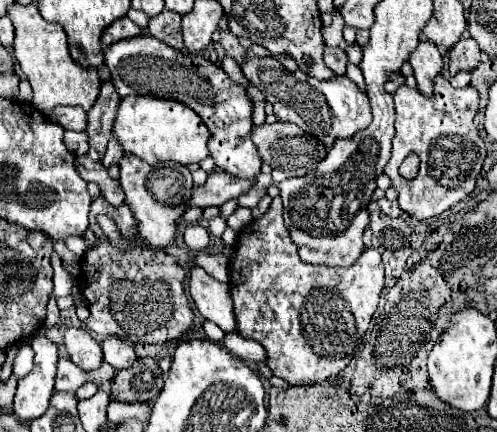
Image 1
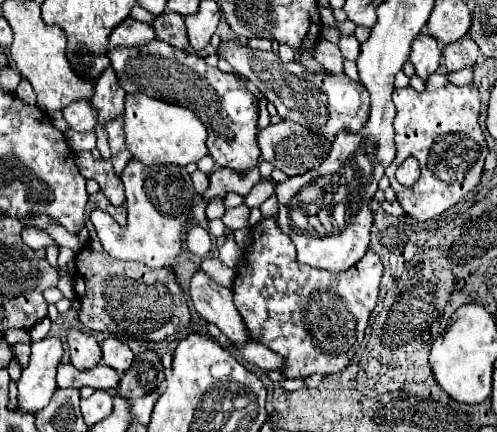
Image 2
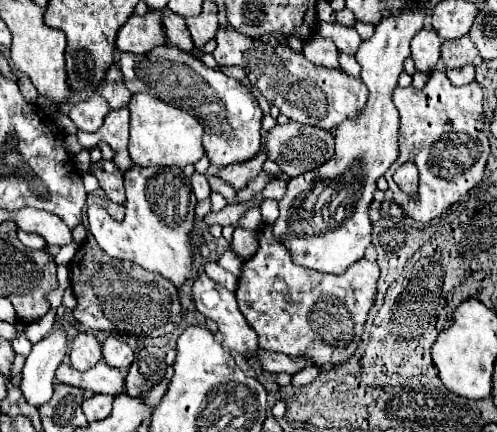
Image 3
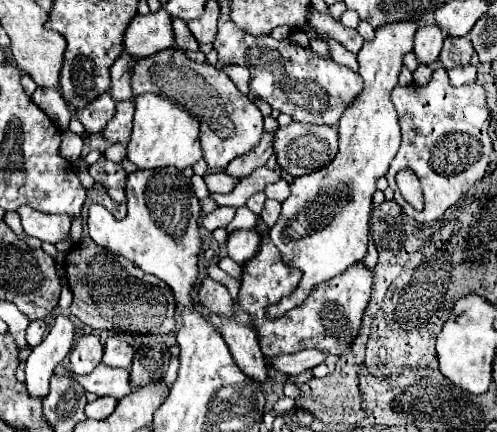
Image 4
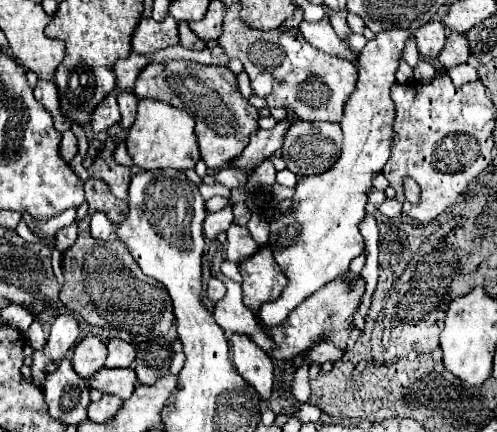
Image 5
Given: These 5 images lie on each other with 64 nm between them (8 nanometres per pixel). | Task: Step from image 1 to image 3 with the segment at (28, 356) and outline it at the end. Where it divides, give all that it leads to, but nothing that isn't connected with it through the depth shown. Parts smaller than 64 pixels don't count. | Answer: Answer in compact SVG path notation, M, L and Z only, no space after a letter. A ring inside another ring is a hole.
M20 334L20 336L12 342L12 348L14 348L14 352L16 352L16 354L28 356L28 352L30 352L30 348L32 348L32 342L30 342L24 334Z

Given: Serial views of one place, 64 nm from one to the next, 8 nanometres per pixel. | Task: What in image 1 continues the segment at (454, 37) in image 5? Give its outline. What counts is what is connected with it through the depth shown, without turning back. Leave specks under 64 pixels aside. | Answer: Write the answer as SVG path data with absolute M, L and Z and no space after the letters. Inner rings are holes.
M470 36L458 40L456 46L450 48L450 74L472 72L480 64L480 48L478 42Z

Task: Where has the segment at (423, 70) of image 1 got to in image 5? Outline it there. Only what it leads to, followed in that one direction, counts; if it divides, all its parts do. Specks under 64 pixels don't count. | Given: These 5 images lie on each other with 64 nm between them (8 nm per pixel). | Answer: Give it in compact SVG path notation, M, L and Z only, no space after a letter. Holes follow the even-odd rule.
M434 20L434 22L428 22L424 26L420 26L416 32L416 46L418 46L418 52L422 58L426 60L432 60L440 54L444 42L446 42L446 32L444 32L444 26Z

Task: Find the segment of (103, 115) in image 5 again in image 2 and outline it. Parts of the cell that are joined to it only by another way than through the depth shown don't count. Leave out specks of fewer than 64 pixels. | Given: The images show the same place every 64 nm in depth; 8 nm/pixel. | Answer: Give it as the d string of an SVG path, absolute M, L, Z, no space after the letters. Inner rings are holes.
M78 102L78 104L70 104L68 108L62 110L64 120L68 122L68 126L76 132L88 132L94 130L96 126L96 112L90 106L90 102Z

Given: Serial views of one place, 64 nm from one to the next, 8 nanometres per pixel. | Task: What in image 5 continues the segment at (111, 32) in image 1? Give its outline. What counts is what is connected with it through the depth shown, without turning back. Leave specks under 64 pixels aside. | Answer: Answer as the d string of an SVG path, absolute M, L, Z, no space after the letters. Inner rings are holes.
M166 16L162 22L154 18L142 18L132 34L132 50L136 54L154 54L168 46L178 44L178 24L172 16Z

